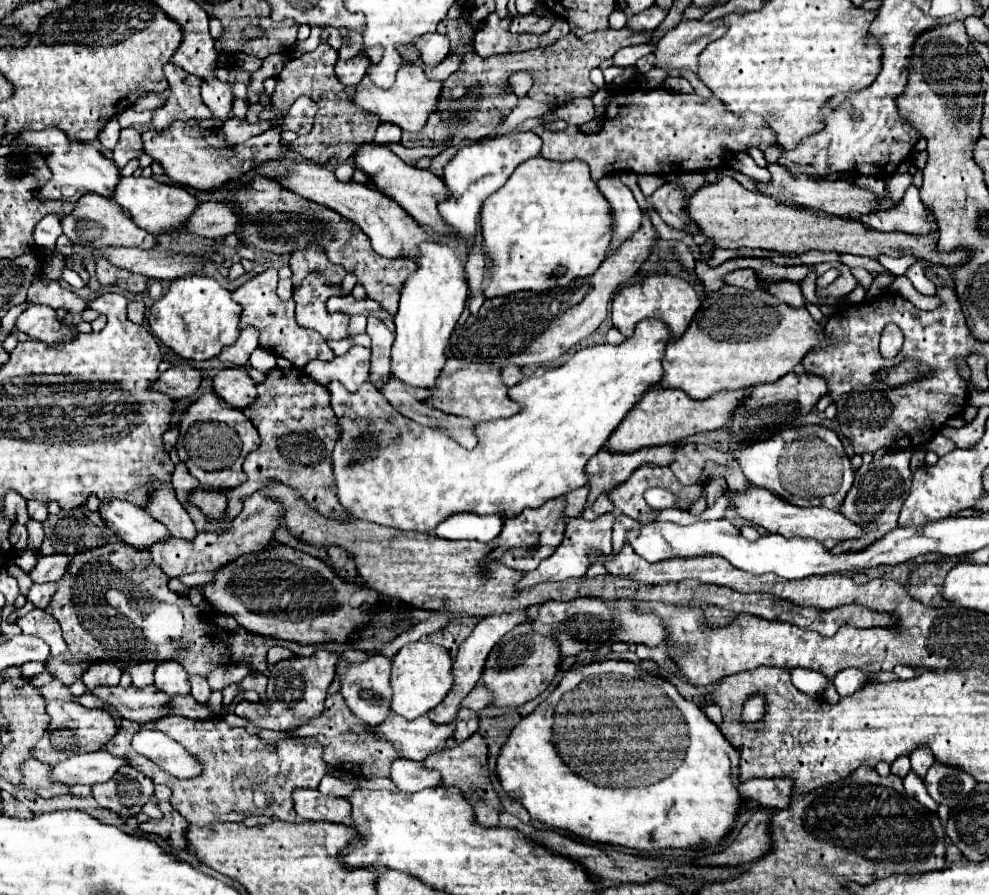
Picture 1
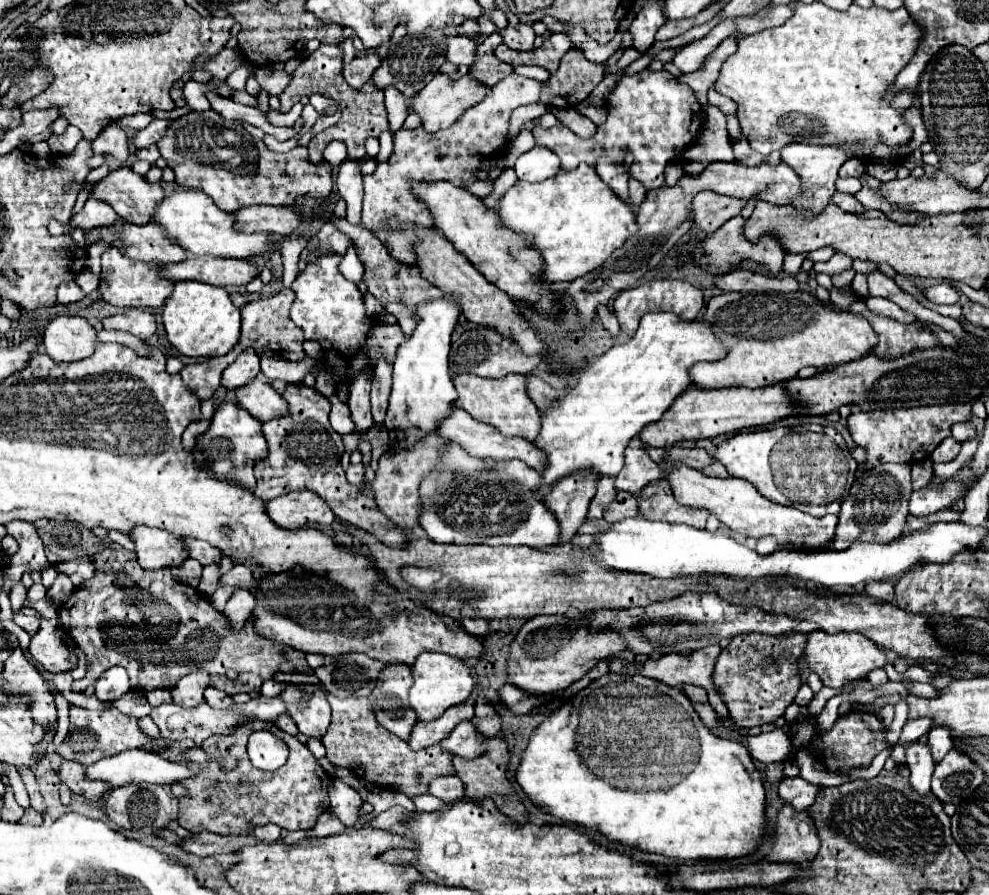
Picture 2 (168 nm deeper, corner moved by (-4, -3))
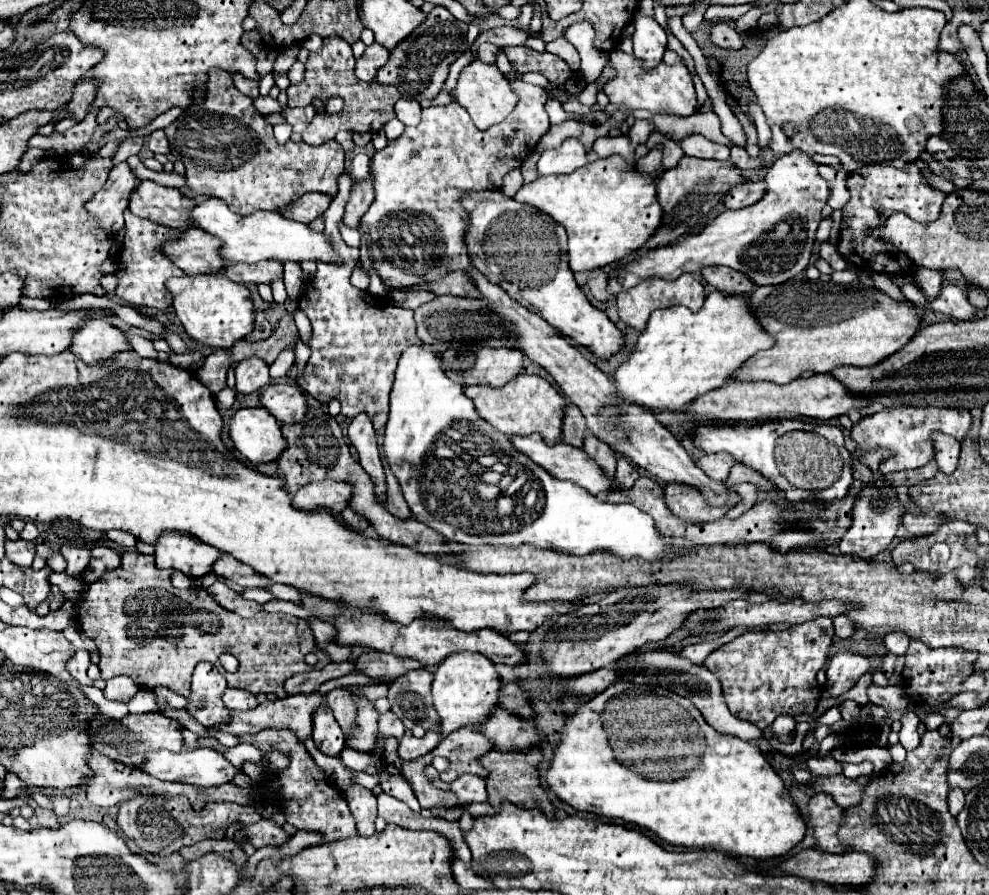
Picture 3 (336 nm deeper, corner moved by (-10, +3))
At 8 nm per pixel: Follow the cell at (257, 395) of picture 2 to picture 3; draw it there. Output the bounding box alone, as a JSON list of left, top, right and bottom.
[261,383,307,423]

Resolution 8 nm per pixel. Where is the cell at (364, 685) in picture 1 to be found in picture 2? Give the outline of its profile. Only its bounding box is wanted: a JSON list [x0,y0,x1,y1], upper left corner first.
[369,665,417,741]

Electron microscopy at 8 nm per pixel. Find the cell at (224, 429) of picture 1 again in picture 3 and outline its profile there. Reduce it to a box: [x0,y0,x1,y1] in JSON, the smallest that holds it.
[231,407,285,463]

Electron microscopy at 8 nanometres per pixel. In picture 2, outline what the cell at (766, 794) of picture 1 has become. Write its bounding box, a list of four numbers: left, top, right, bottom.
[779,777,821,811]

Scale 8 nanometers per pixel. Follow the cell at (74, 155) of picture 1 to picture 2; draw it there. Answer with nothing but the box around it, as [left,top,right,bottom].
[91,167,163,225]

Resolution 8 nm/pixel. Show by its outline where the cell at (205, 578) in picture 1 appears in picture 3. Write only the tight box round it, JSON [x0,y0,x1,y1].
[267,583,301,605]

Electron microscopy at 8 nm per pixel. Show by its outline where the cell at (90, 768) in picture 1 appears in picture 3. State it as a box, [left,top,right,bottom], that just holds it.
[139,749,239,787]

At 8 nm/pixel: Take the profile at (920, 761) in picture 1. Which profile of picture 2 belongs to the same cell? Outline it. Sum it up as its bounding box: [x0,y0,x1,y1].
[927,729,953,763]

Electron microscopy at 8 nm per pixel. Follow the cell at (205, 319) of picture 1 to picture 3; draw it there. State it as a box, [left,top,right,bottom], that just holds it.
[167,275,255,349]

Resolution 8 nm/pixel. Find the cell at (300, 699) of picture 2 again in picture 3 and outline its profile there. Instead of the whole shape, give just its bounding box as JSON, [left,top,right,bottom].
[313,709,345,757]

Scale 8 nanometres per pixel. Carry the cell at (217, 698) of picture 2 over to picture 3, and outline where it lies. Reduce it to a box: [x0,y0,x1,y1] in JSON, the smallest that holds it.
[223,689,259,711]

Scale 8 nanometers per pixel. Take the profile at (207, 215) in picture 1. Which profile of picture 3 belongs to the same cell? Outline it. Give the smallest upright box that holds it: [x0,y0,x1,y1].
[281,193,333,223]

